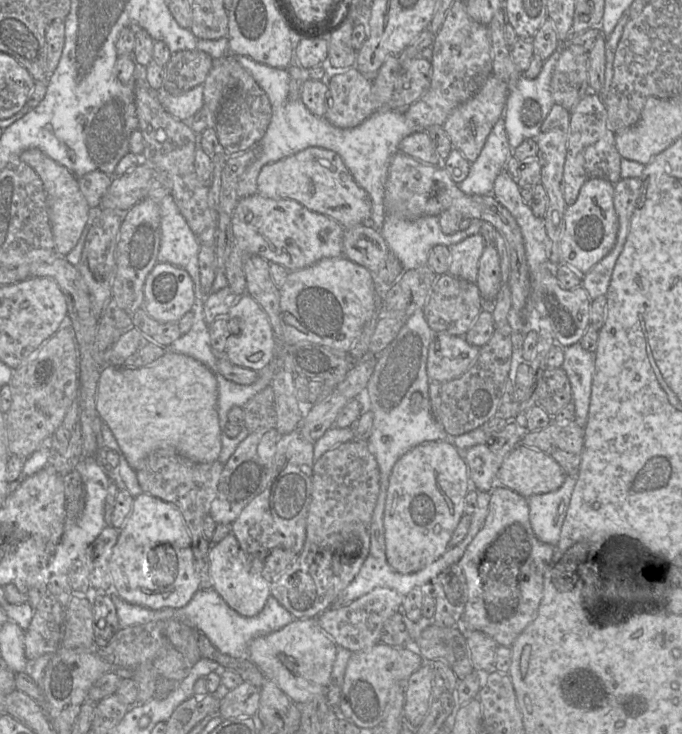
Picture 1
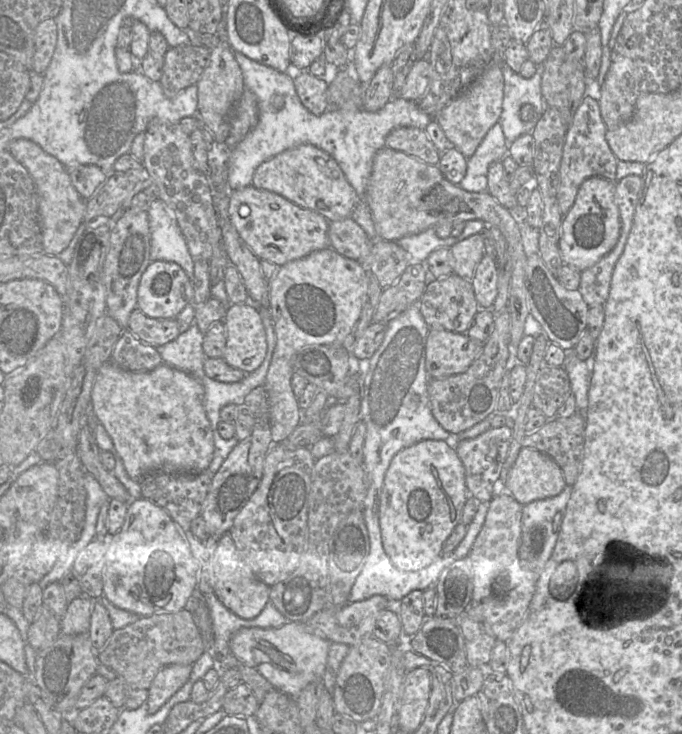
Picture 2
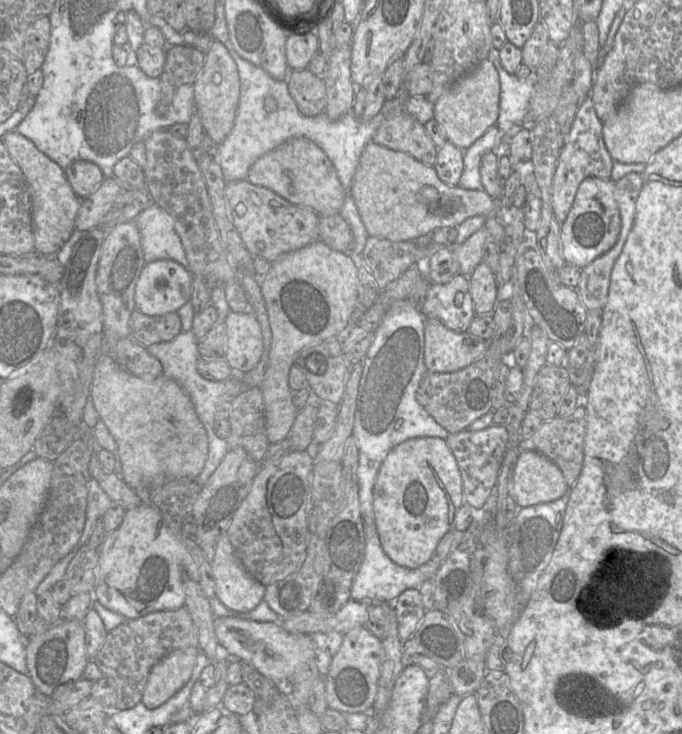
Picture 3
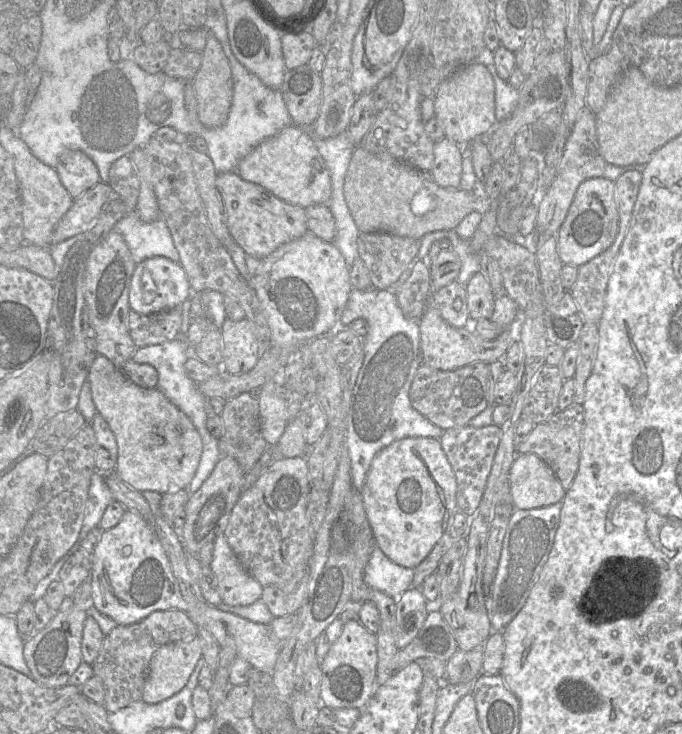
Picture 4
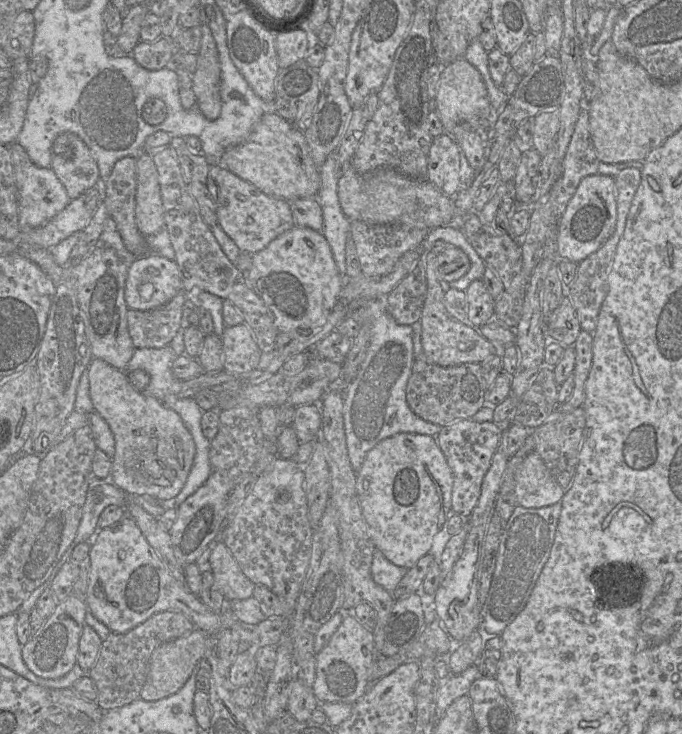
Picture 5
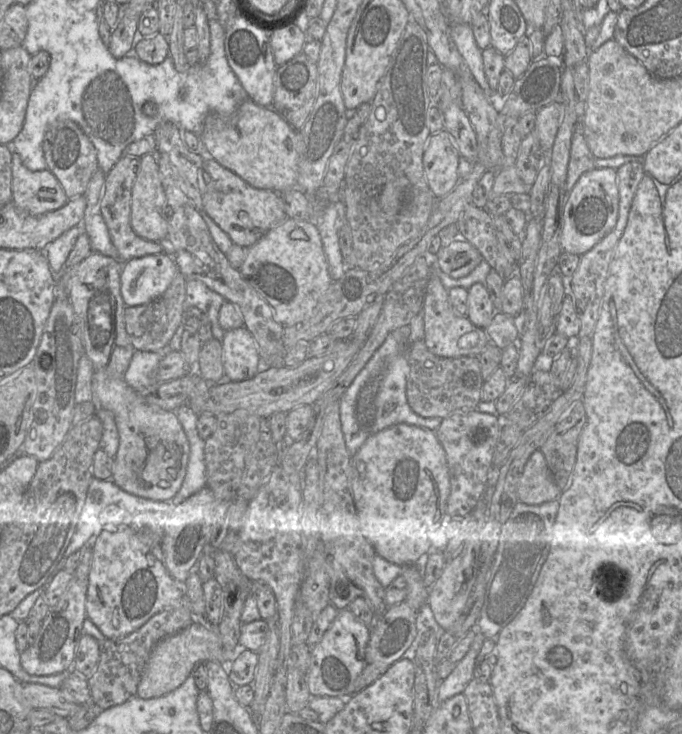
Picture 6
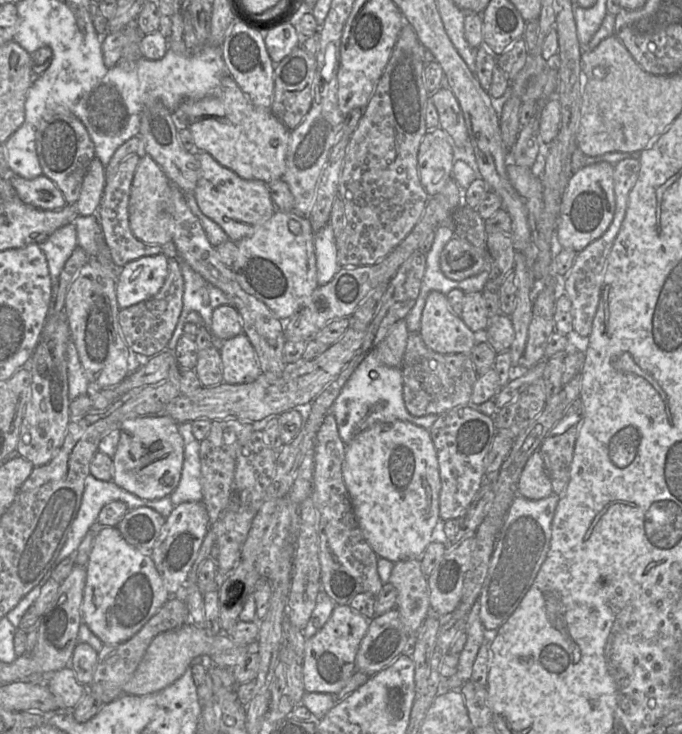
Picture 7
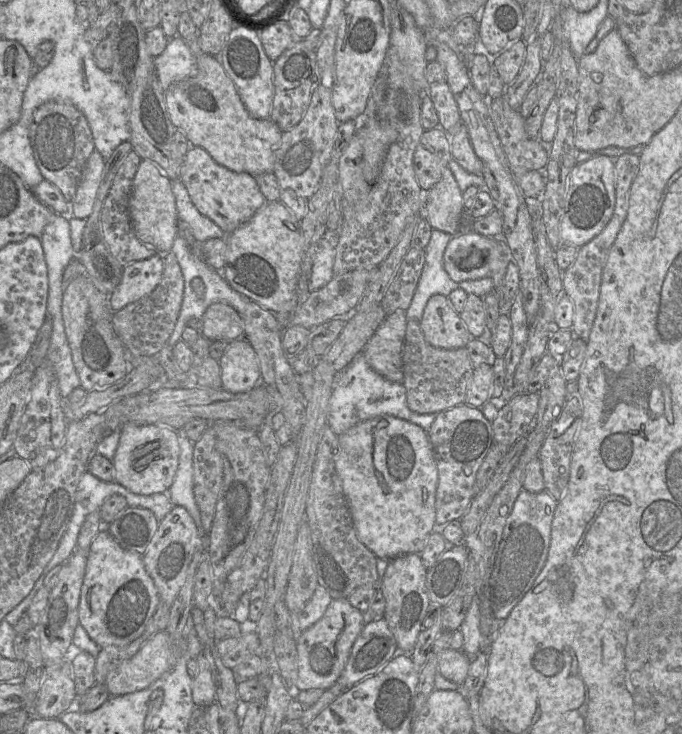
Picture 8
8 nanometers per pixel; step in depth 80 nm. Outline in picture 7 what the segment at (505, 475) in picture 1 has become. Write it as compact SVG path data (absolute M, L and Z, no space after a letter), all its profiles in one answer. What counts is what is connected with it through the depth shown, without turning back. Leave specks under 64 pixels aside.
M540 451L534 452L526 462L518 481L518 493L529 500L540 500L553 493Z

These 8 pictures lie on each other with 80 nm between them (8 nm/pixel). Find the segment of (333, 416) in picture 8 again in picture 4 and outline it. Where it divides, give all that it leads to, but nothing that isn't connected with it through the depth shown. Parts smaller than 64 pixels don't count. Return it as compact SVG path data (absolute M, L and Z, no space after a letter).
M373 287L367 291L352 289L345 309L340 318L340 325L347 327L353 320L364 319L368 330L364 338L364 362L359 371L353 389L348 421L346 448L352 469L353 487L361 492L368 471L375 456L394 441L407 437L432 437L440 439L444 431L417 410L409 399L409 390L419 366L423 363L420 346L419 322L408 320L402 313L393 290L380 290Z

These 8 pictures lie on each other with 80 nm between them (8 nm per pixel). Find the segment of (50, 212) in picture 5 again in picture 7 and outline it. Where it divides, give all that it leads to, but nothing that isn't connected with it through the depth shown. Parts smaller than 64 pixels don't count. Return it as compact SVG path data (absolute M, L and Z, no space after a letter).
M11 174L10 181L21 200L43 210L63 208L67 203L57 185L44 174L25 179Z

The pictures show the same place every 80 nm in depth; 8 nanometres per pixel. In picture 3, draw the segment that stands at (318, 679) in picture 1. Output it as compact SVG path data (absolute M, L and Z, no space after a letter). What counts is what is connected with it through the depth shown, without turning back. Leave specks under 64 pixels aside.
M236 616L215 617L214 631L228 659L238 659L254 667L271 680L280 693L288 693L288 684L300 665L316 659L316 646L311 635L289 633L280 623L256 622Z

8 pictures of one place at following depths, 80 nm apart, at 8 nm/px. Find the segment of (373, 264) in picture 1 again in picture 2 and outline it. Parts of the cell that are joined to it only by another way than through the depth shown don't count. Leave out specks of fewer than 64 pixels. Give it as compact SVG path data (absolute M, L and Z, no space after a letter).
M352 219L329 222L330 247L339 254L363 262L370 254L373 240Z

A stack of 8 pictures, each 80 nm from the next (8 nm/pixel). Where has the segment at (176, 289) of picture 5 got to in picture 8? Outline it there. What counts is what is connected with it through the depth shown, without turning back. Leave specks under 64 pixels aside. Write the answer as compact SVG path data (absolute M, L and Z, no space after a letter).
M158 253L123 267L121 281L109 295L111 309L116 312L149 295L160 283L163 269L163 255Z

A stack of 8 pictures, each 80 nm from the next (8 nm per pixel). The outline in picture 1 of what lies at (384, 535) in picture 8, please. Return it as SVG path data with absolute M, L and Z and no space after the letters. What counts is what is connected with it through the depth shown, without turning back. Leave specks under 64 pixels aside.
M445 440L423 442L413 447L403 456L401 456L392 468L391 474L389 476L389 484L386 493L386 501L383 514L383 526L385 534L387 561L394 570L398 571L401 574L410 574L424 569L426 566L437 560L449 549L448 544L452 537L452 534L458 526L462 516L464 515L466 495L472 488L468 473L468 467L460 454L460 450L465 449L459 449L455 445Z

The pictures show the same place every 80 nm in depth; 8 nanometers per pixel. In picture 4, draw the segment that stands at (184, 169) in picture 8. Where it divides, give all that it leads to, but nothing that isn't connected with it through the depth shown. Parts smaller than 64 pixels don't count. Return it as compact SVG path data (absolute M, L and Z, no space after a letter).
M237 172L219 173L216 185L222 195L230 234L247 255L264 258L281 245L300 238L308 232L304 208L285 202L262 186L244 180Z

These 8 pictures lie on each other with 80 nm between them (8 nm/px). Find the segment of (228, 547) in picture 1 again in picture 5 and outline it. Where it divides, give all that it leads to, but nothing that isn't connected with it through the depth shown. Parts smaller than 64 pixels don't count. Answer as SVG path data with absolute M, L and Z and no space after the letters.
M222 540L217 542L210 563L218 589L227 601L244 600L253 596L255 584L244 575Z

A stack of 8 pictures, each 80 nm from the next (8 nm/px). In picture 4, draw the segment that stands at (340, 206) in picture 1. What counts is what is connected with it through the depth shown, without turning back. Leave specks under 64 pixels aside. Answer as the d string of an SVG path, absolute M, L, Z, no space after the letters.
M290 125L256 146L238 164L237 174L258 184L276 197L302 208L327 205L332 194L329 171L310 134Z

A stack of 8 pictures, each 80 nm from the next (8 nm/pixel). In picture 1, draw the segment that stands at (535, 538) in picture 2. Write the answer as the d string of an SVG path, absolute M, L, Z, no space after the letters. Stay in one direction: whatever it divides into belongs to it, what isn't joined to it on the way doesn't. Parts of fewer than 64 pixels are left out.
M566 475L564 483L555 491L526 498L529 518L536 537L556 546L569 508L578 475Z

